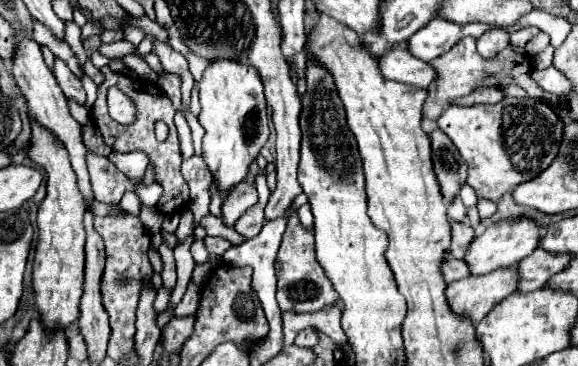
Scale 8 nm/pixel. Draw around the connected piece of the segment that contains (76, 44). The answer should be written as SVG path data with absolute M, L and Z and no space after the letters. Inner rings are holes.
M66 21L66 25L64 25L64 39L70 43L70 47L74 49L74 53L78 55L80 65L84 65L84 61L88 59L88 55L86 55L82 43L80 43L80 27L74 21Z

